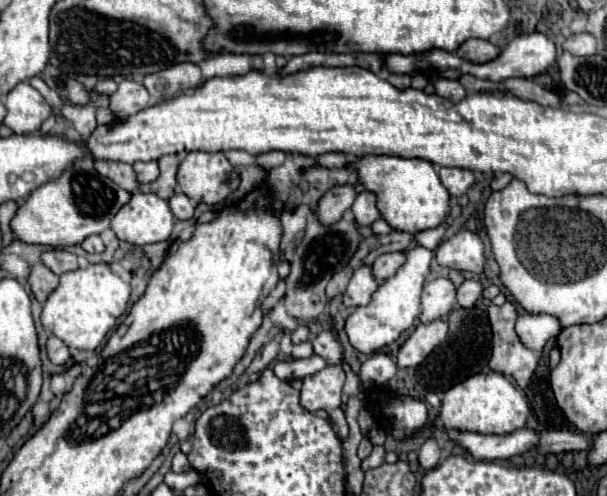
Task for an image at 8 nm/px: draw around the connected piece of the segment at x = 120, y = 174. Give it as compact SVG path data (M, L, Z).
M95 161L95 169L103 175L115 181L119 187L123 187L129 193L135 193L139 189L137 175L129 163L119 163L119 161Z

